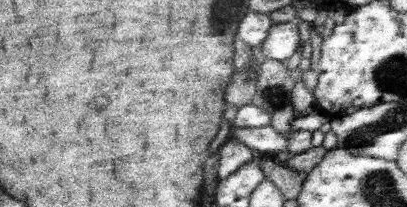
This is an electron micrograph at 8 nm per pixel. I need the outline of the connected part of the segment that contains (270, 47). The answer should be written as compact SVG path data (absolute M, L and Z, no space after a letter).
M294 21L272 23L266 38L259 44L266 59L286 62L300 42L298 25Z

